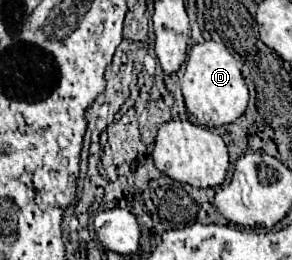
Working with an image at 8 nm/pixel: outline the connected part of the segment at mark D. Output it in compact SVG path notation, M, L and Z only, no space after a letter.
M206 40L202 44L192 46L186 62L186 72L180 82L186 108L190 114L196 116L198 124L216 128L230 124L244 114L249 102L249 91L242 75L242 68L243 62L236 60L224 44Z

